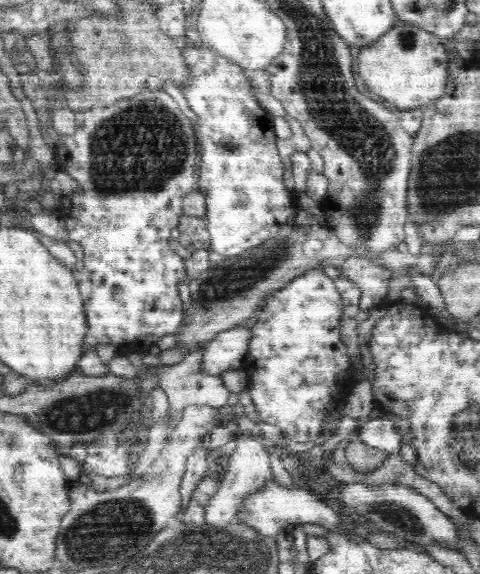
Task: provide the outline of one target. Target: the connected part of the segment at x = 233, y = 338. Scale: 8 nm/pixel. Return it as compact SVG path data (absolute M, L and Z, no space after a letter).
M242 324L232 330L222 331L202 349L199 371L207 375L222 375L236 371L243 365L243 357L249 350L251 329Z

